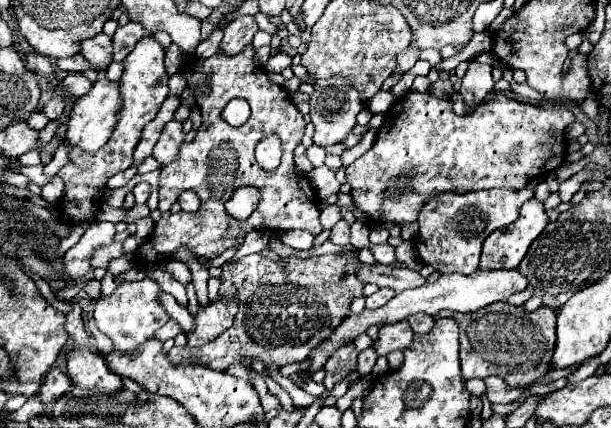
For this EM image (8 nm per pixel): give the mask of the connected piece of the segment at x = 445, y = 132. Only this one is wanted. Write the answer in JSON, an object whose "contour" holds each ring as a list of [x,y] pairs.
{"contour":[[[408,91],[392,109],[384,115],[386,123],[380,127],[374,145],[352,165],[346,167],[346,179],[352,187],[350,195],[354,203],[368,213],[372,223],[410,223],[416,221],[420,207],[430,195],[440,195],[446,191],[468,193],[492,187],[522,189],[526,183],[552,173],[566,159],[566,135],[564,129],[576,121],[572,111],[562,105],[536,107],[528,103],[518,103],[502,93],[496,93],[488,103],[478,105],[472,115],[458,117],[452,111],[450,99],[434,97],[432,93]]]}

